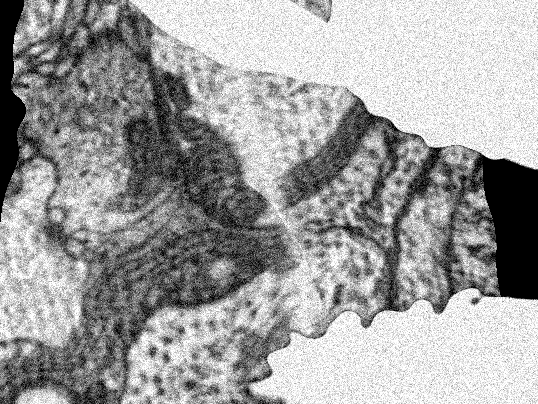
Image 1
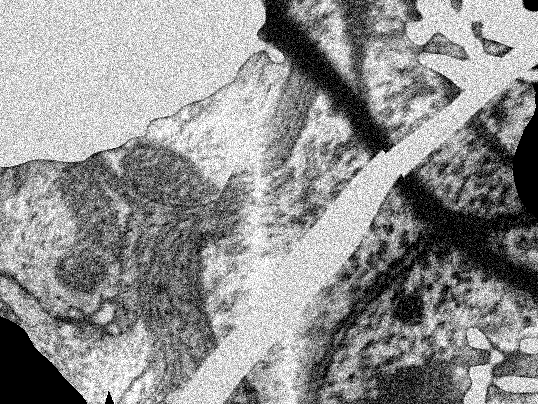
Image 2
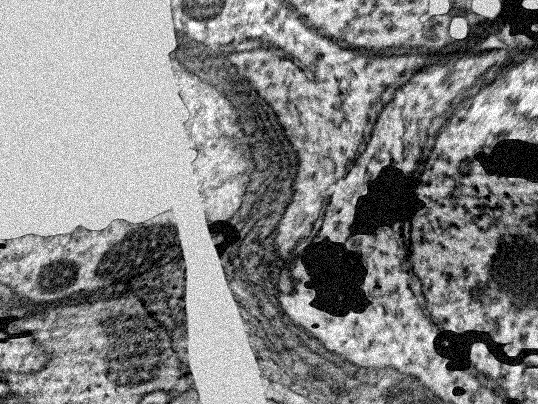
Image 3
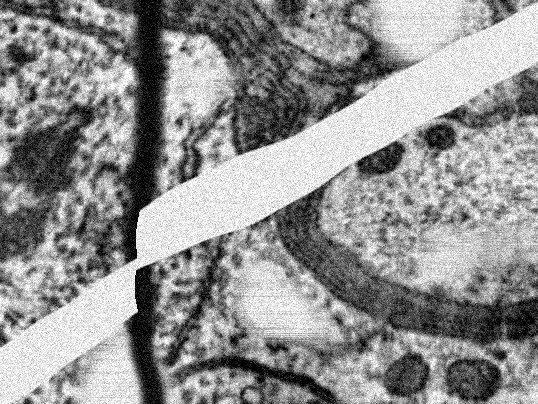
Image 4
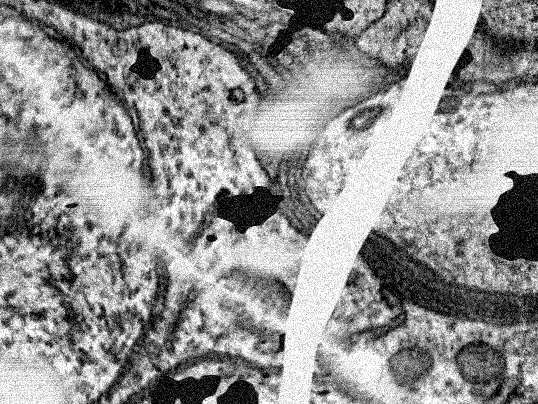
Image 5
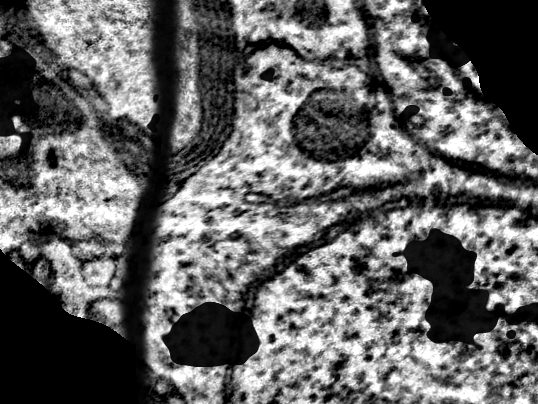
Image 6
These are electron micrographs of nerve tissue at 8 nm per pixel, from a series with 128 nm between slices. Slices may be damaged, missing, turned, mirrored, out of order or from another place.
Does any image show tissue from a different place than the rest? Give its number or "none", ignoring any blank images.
none

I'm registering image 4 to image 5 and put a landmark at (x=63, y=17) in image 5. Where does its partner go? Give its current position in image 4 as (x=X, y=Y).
(x=125, y=15)

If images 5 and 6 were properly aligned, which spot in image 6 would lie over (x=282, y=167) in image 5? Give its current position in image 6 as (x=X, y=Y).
(x=184, y=181)

